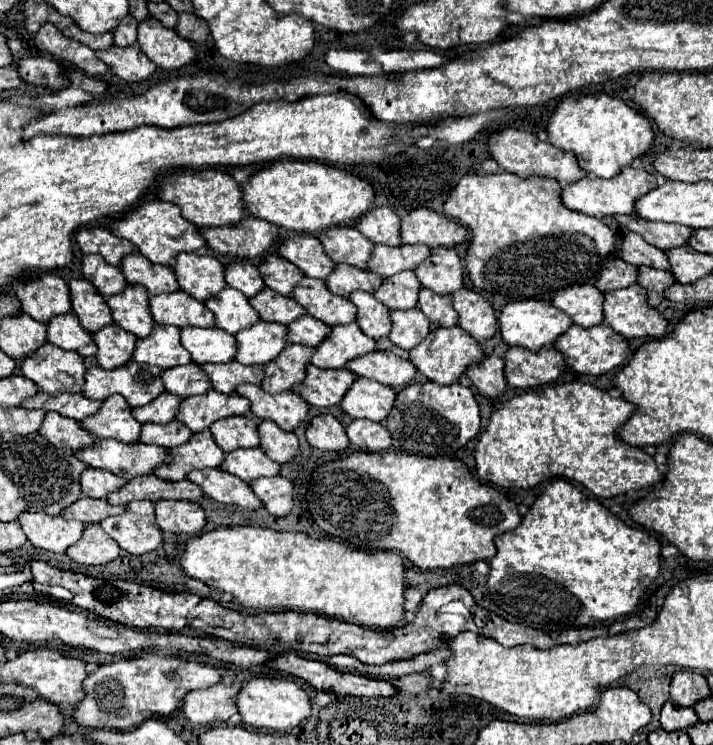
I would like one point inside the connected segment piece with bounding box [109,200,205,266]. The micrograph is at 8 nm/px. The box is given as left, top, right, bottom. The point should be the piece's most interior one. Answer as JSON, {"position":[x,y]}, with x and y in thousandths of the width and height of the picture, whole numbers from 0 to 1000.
{"position":[220,306]}

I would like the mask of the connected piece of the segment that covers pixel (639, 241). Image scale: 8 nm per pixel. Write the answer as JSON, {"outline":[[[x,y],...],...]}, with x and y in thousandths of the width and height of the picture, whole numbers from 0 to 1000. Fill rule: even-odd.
{"outline":[[[879,311],[877,319],[868,328],[868,336],[863,338],[874,352],[888,354],[888,357],[899,357],[907,354],[913,360],[921,362],[938,362],[938,352],[930,336],[913,330],[905,325],[902,317],[891,314],[891,311]]]}

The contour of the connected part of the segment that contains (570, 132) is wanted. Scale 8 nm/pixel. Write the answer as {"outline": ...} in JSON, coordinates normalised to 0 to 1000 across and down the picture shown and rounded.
{"outline":[[[823,126],[812,132],[792,129],[767,161],[767,188],[781,199],[804,204],[812,226],[823,234],[857,239],[868,234],[874,223],[885,220],[888,212],[913,199],[916,174],[902,153],[882,145],[868,132],[851,126]]]}

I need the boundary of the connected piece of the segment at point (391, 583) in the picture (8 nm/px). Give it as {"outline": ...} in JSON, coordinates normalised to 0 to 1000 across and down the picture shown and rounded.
{"outline":[[[321,706],[321,709],[302,709],[296,714],[282,717],[282,719],[265,722],[259,728],[259,741],[254,746],[254,768],[265,776],[276,776],[276,779],[288,781],[293,789],[321,795],[346,819],[374,821],[383,816],[383,821],[400,821],[400,819],[439,821],[439,824],[453,824],[453,827],[464,827],[464,830],[470,827],[475,832],[492,832],[495,838],[515,840],[515,843],[532,843],[532,846],[548,846],[565,835],[565,808],[568,808],[568,803],[565,803],[565,795],[568,795],[565,768],[568,768],[568,762],[562,757],[562,749],[547,738],[506,738],[481,728],[467,726],[466,722],[460,721],[450,725],[433,722],[431,717],[422,717],[422,714],[386,714],[386,711],[374,711],[374,709],[358,709],[358,706]]]}

